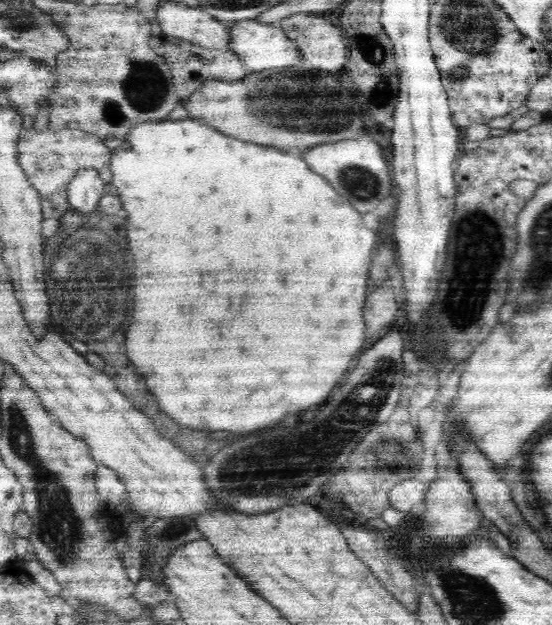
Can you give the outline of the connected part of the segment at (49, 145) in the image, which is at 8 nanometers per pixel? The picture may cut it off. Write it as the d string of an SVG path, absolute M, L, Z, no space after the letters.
M22 129L17 141L18 163L22 166L23 172L26 174L27 180L38 191L41 199L41 208L43 217L48 219L60 219L64 213L70 210L68 204L67 190L71 179L82 168L96 168L108 166L111 161L111 149L102 143L102 140L95 135L88 135L83 131L76 129L44 129L44 131L34 131L34 129Z

